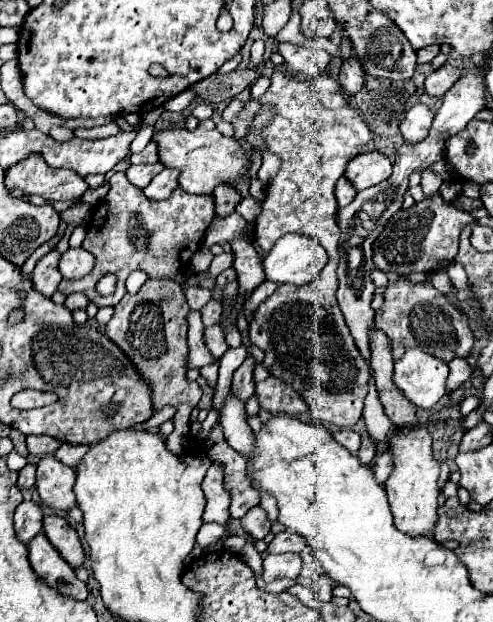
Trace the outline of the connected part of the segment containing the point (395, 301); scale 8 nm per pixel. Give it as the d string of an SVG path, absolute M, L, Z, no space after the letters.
M398 276L390 282L384 292L384 306L376 312L376 326L388 334L394 360L400 360L410 348L420 348L444 362L450 362L454 358L468 358L474 346L468 316L456 310L454 302L440 294L428 280L414 284L408 278Z

